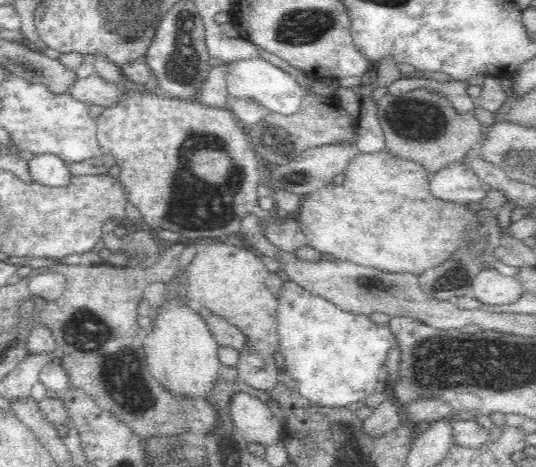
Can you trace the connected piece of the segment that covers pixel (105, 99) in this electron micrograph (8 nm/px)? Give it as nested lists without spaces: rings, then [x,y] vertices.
[[[97,74],[87,76],[85,80],[77,80],[67,88],[67,94],[71,98],[81,100],[89,106],[103,106],[103,108],[115,104],[119,100],[119,92],[121,92],[121,88],[117,84],[105,82]]]

